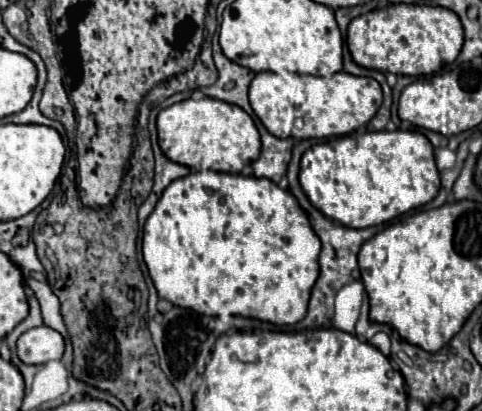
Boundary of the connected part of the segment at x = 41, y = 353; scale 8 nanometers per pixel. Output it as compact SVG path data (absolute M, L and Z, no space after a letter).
M47 325L25 331L17 341L17 355L27 365L43 365L51 359L61 359L65 341L61 333Z

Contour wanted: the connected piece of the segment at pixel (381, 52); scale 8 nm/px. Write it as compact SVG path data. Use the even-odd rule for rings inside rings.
M391 3L385 9L373 9L355 17L349 23L347 47L353 61L367 69L397 75L433 75L457 59L463 47L463 25L445 7Z

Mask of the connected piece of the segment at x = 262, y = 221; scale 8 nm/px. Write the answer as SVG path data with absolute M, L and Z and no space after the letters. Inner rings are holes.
M193 169L189 175L173 181L173 185L169 185L169 189L165 189L165 193L157 201L153 213L147 217L145 229L143 229L143 257L145 257L149 275L155 283L161 299L167 299L177 307L193 309L201 315L241 315L241 317L269 321L275 325L293 325L305 317L311 289L319 277L319 251L321 251L321 241L313 233L305 211L297 205L297 199L289 191L281 189L277 183L273 183L265 177L257 179L253 175L245 177L245 175L229 175L229 173Z

